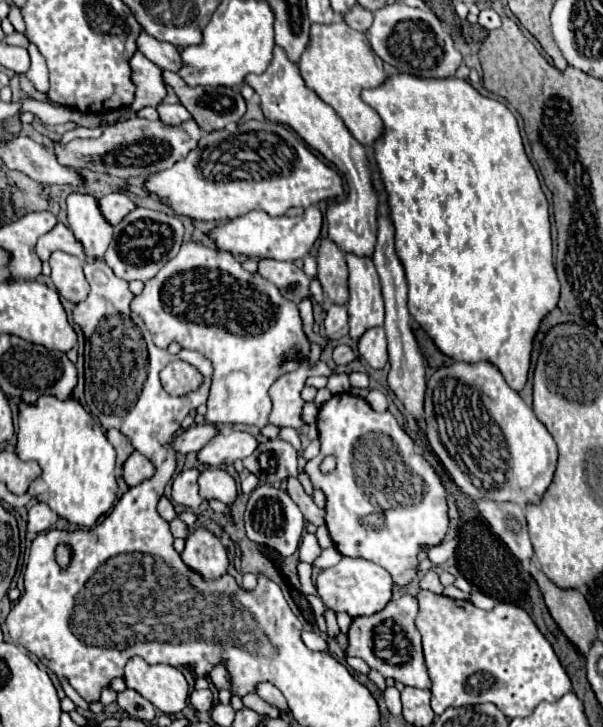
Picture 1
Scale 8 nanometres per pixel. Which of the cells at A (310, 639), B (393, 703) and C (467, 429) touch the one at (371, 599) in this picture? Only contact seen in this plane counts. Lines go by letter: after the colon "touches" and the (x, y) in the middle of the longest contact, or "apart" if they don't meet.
A: apart
B: apart
C: apart

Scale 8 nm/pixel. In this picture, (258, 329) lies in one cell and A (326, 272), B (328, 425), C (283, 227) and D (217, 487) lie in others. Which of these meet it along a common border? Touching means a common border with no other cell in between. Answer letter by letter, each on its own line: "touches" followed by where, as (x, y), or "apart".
A: apart
B: apart
C: touches (229, 252)
D: apart

